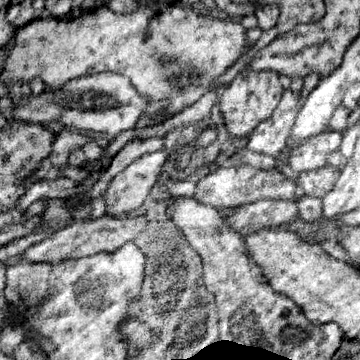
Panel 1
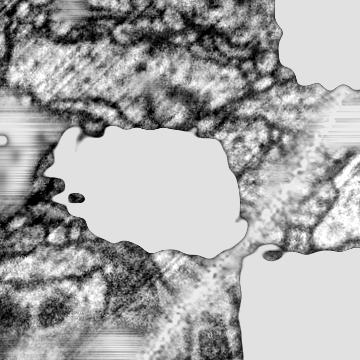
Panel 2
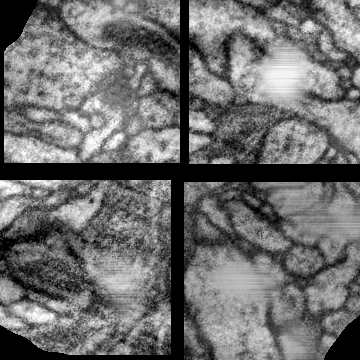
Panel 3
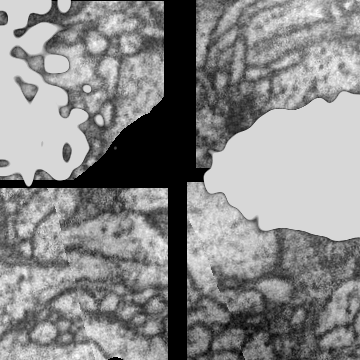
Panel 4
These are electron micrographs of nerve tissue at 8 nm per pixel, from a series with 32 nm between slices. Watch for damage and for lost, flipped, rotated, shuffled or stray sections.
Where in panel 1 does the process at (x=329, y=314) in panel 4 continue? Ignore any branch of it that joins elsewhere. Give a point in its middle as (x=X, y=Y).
(x=129, y=190)

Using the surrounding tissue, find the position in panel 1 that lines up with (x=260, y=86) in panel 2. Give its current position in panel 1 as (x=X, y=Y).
(x=266, y=39)

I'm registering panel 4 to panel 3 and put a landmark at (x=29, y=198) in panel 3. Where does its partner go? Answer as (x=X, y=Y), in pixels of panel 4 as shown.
(x=253, y=0)

